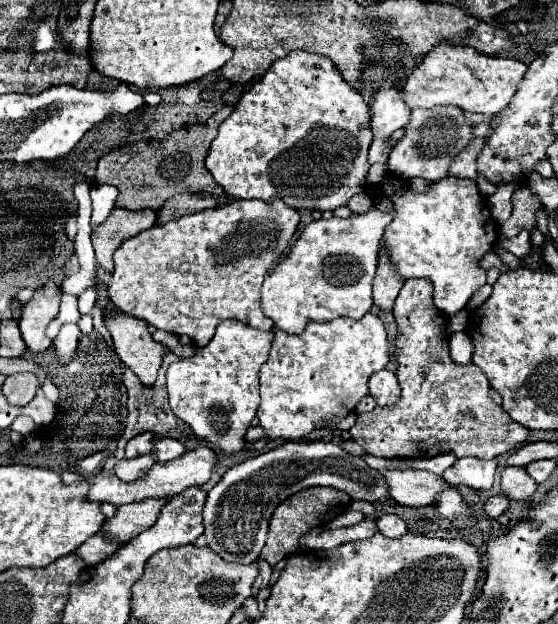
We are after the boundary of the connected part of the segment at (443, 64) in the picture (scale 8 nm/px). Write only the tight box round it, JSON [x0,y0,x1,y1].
[402,43,526,117]

